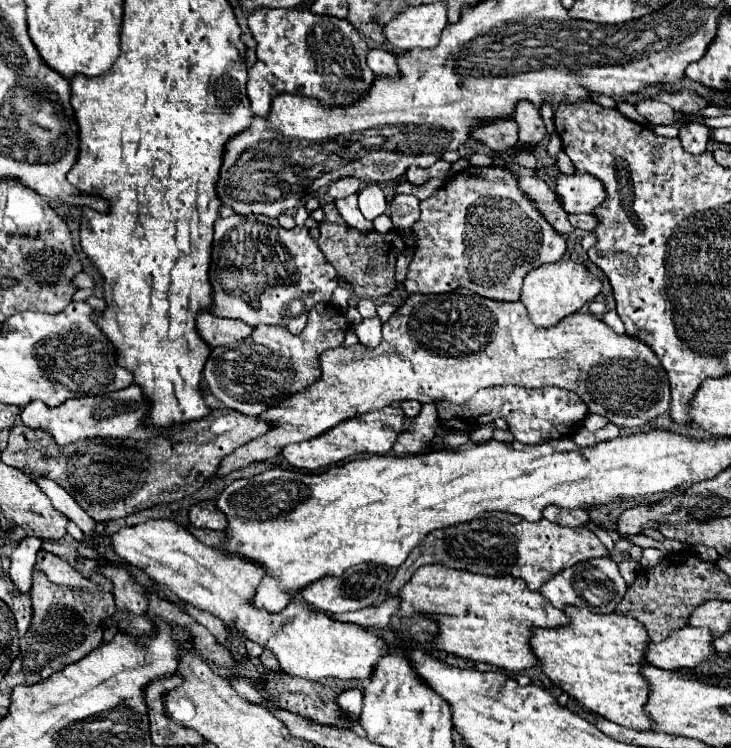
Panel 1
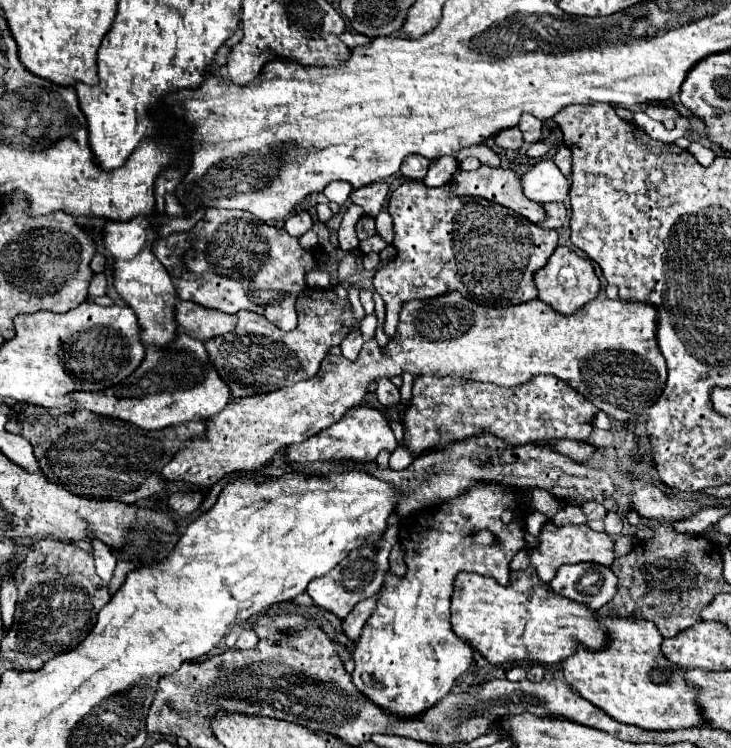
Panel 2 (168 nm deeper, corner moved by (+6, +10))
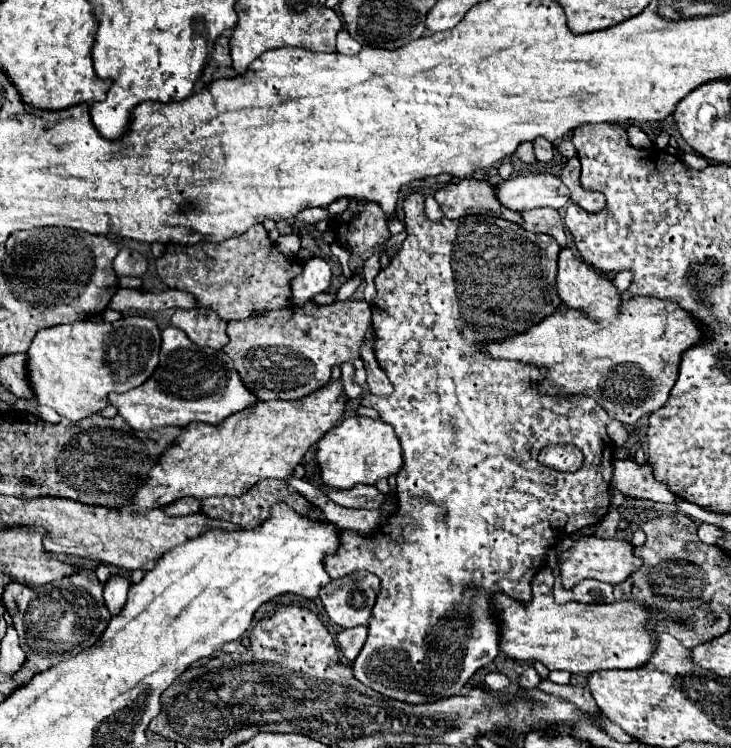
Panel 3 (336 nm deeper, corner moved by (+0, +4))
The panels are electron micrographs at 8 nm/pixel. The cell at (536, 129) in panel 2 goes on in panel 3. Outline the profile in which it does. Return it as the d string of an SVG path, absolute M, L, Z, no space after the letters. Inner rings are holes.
M544 138L534 140L534 154L540 162L552 162L554 160L554 144Z

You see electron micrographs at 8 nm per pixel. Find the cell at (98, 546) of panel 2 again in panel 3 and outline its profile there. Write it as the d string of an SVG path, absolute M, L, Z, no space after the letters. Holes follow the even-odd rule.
M110 576L108 584L104 586L104 600L112 616L118 616L126 604L126 594L128 594L128 582L122 576Z

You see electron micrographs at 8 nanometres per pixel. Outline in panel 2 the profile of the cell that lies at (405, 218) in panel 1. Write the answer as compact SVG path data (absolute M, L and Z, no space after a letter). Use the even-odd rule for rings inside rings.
M378 182L378 184L364 186L364 188L356 190L356 192L352 194L352 200L354 200L354 204L360 204L360 206L364 208L366 214L376 216L376 214L380 212L380 204L382 204L382 200L388 198L388 192L390 192L388 184Z

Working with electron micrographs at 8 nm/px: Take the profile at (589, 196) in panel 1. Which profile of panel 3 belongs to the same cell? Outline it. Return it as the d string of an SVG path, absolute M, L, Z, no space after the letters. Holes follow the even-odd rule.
M528 174L502 180L494 186L496 198L512 212L524 212L532 208L564 208L570 202L570 192L558 176L552 174Z

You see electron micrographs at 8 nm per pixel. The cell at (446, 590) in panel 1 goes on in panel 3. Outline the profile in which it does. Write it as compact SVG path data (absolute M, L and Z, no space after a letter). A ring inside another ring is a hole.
M546 566L538 572L532 582L532 602L522 606L504 594L496 594L494 606L502 612L502 632L500 650L518 660L540 660L548 670L568 670L572 674L592 674L598 670L632 670L644 666L658 644L658 632L648 628L648 622L658 618L666 620L668 614L662 610L652 610L640 602L612 602L612 604L562 604L558 606L552 596L554 574Z

